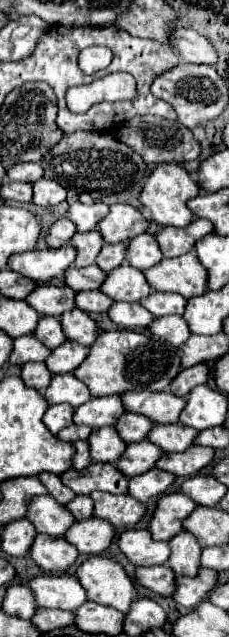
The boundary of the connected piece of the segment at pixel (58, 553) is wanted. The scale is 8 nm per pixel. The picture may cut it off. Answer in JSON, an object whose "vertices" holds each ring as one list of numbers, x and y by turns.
{"vertices":[[37,535,29,551,43,571,67,571,79,557,79,551,63,537]]}

